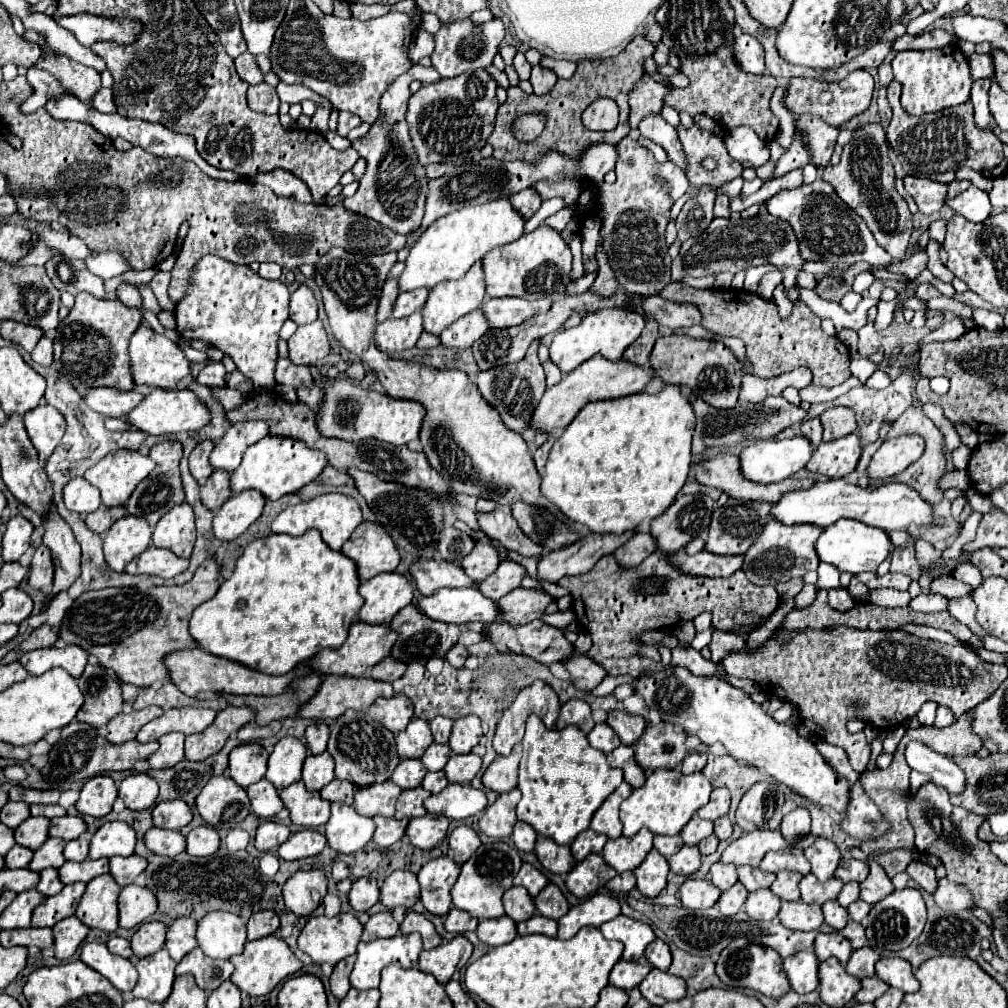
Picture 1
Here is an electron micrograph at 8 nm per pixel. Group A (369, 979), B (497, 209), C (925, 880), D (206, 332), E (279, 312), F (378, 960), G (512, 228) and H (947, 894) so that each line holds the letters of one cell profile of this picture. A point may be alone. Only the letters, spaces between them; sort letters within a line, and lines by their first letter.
A F
B G
C
D E
H

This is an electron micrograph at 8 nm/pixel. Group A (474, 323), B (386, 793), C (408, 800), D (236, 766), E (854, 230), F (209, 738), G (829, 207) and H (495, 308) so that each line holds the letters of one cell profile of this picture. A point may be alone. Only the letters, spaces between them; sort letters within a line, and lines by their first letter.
A
B
C
D
E G
F
H

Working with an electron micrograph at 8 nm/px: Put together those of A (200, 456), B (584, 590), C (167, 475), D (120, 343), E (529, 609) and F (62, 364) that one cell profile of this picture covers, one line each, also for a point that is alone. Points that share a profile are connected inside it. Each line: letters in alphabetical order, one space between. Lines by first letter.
A
B
C
D F
E

